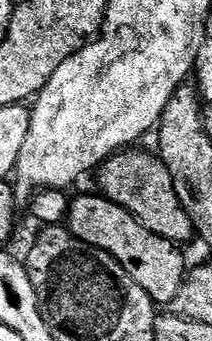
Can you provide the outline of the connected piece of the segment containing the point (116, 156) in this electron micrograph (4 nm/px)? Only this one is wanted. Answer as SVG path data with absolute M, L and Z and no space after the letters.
M122 150L114 152L99 169L101 175L100 195L113 200L129 209L134 216L147 222L154 232L160 232L167 240L182 242L193 236L195 220L181 209L181 200L177 197L178 181L174 171L160 155L152 156L149 152Z

